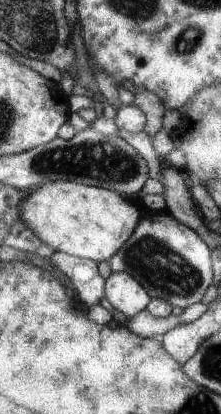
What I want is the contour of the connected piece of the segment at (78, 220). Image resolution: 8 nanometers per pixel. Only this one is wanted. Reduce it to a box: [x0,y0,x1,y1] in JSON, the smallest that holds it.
[20,181,141,263]

